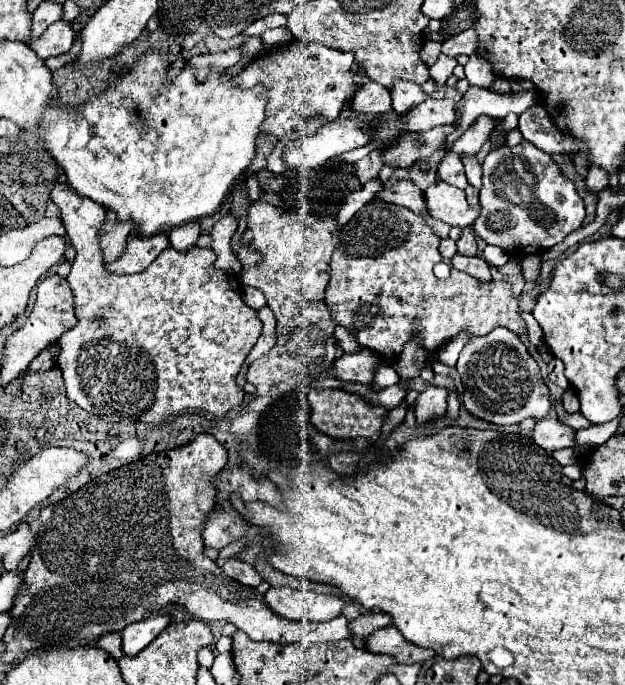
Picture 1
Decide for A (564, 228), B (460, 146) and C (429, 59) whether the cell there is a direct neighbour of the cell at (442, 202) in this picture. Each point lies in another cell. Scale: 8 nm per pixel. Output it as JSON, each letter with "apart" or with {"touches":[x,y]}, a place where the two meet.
{"A":{"touches":[478,214]},"B":"apart","C":"apart"}

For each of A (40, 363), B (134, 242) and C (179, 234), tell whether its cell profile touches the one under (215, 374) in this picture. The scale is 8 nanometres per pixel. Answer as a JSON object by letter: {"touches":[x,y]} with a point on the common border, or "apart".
{"A":{"touches":[56,354]},"B":{"touches":[135,272]},"C":{"touches":[181,251]}}

